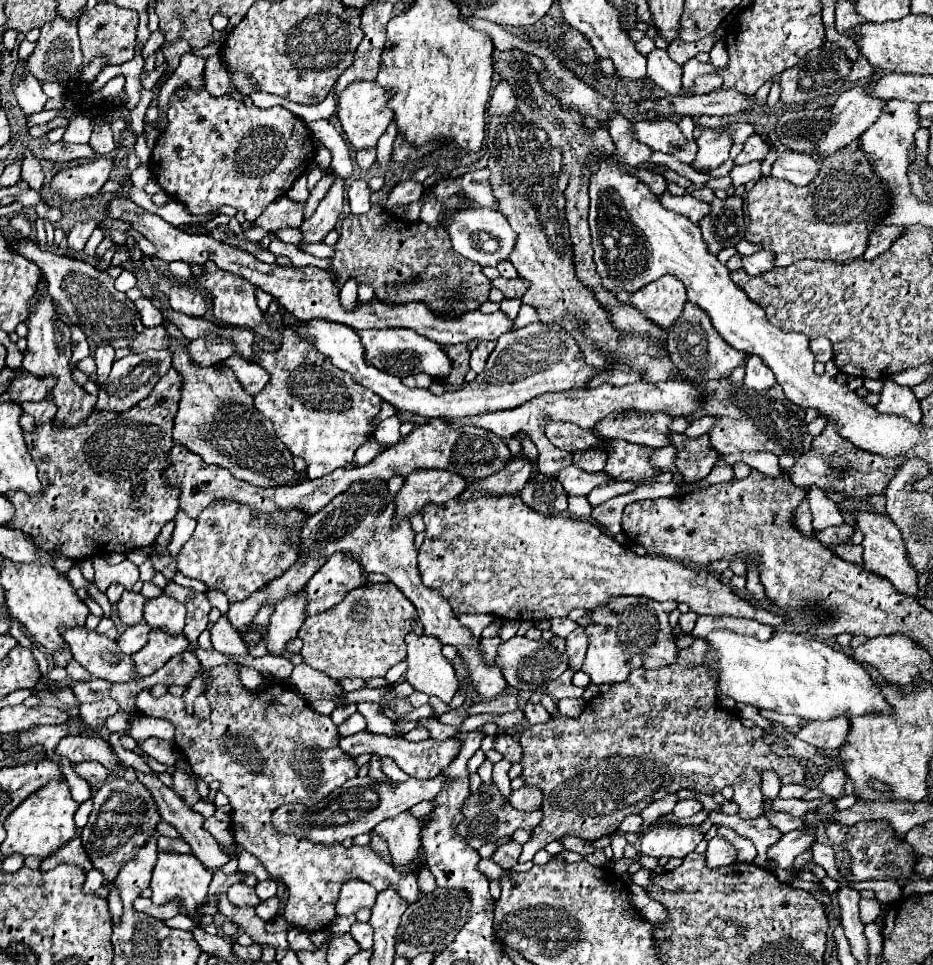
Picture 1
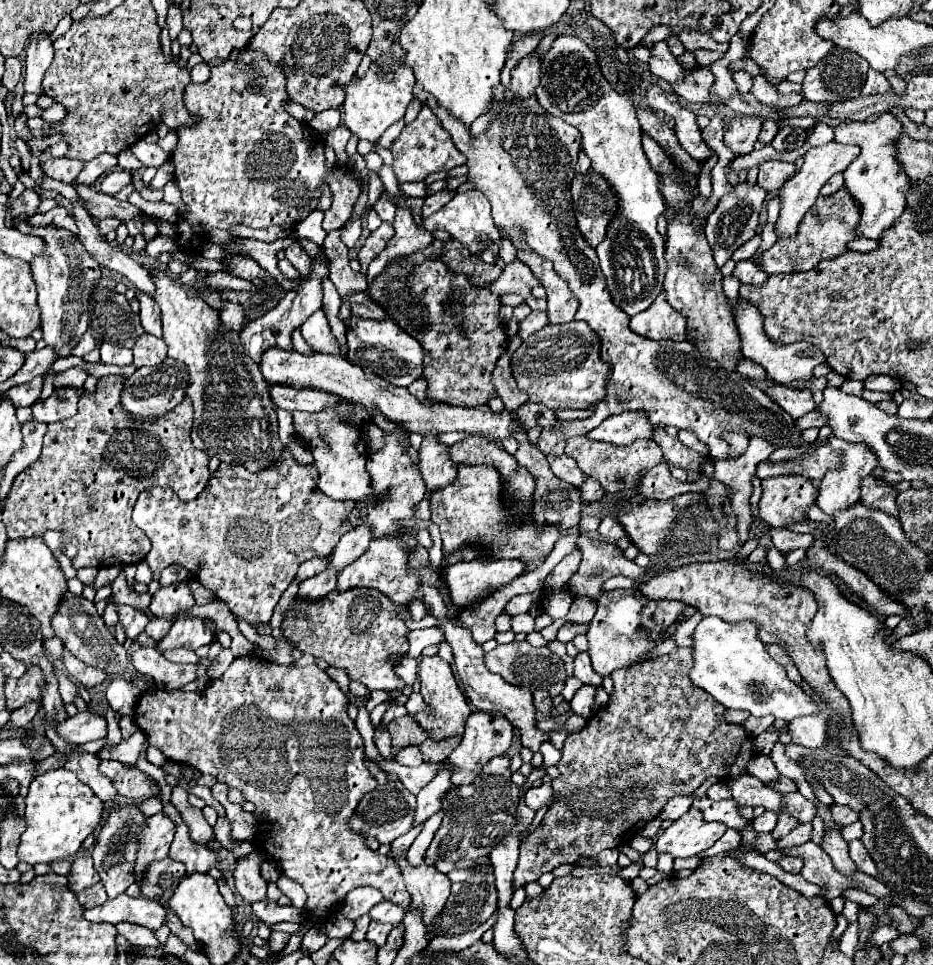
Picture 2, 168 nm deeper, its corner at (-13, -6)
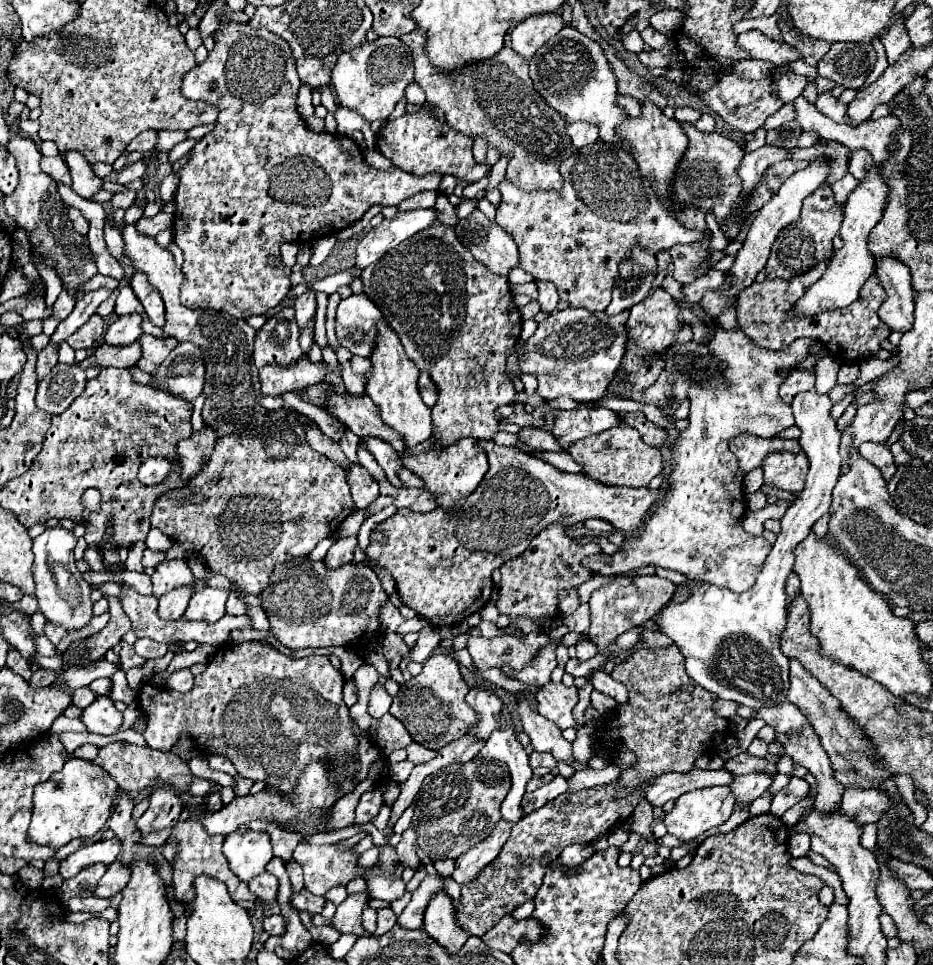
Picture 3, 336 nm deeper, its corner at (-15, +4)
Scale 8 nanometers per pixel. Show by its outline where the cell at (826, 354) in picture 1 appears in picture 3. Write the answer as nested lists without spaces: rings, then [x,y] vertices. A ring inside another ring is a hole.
[[[797,368],[797,370],[793,370],[793,372],[785,378],[785,382],[781,384],[779,396],[781,396],[781,400],[783,400],[785,404],[791,404],[791,400],[793,400],[795,394],[805,392],[805,390],[811,390],[813,386],[815,386],[815,374],[807,372],[805,368]]]

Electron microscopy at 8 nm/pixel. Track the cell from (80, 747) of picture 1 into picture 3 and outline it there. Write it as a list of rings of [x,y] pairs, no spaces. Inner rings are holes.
[[[119,662],[119,670],[117,670],[115,676],[113,676],[113,690],[111,690],[109,698],[111,698],[113,702],[115,702],[115,700],[121,700],[121,702],[125,702],[125,704],[131,704],[131,702],[135,700],[135,692],[127,686],[127,678],[125,678],[125,670],[123,670],[121,662]]]

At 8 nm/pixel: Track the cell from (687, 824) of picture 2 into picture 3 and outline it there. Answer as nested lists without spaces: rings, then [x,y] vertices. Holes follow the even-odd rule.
[[[711,786],[711,788],[691,790],[675,800],[673,810],[669,814],[665,814],[663,824],[667,826],[667,832],[677,836],[679,840],[693,840],[699,834],[707,832],[709,828],[723,824],[729,818],[733,804],[735,804],[735,794],[731,792],[729,786]]]

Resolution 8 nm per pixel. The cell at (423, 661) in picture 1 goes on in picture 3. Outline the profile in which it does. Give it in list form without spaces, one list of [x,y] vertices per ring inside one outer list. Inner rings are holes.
[[[435,654],[423,664],[423,672],[405,682],[399,694],[393,696],[389,712],[405,724],[413,742],[419,742],[429,750],[441,750],[451,740],[465,736],[467,728],[471,728],[471,724],[475,724],[479,718],[475,712],[471,712],[471,706],[465,704],[467,692],[469,686],[459,672],[457,660],[449,654]]]

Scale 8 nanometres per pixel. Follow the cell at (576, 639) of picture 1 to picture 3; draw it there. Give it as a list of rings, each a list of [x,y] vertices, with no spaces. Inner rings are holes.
[[[597,672],[597,674],[593,676],[593,686],[595,686],[595,690],[599,690],[599,692],[611,696],[611,698],[615,698],[615,702],[617,702],[619,706],[621,706],[621,704],[627,704],[625,686],[619,684],[617,680],[613,680],[609,674]]]

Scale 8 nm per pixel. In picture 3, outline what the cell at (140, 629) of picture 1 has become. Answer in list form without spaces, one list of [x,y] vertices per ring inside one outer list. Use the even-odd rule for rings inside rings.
[[[189,584],[187,588],[175,588],[171,592],[165,592],[163,596],[159,596],[159,616],[165,620],[181,618],[193,594],[195,594],[193,584]]]

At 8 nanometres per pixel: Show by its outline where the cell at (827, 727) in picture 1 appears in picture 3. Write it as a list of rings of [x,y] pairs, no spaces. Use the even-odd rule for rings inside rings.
[[[791,702],[781,704],[779,708],[761,708],[757,718],[765,720],[765,724],[773,726],[777,732],[799,732],[807,724],[807,716]]]

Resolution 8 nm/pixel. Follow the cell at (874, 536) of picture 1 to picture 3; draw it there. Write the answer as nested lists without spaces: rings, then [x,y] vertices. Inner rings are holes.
[[[871,442],[861,444],[859,454],[871,464],[875,464],[883,472],[885,480],[891,480],[891,476],[895,474],[895,462],[887,444],[871,444]]]

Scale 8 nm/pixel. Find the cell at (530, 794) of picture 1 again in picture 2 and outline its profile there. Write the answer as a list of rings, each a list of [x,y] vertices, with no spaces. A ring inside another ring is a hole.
[[[543,782],[539,788],[529,788],[525,792],[525,804],[531,810],[539,810],[543,806],[549,806],[551,798],[553,798],[553,790],[551,790],[549,782]]]

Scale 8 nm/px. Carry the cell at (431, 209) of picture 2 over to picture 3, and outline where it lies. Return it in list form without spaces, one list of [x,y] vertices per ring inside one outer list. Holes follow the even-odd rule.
[[[419,192],[419,194],[403,200],[403,204],[399,204],[397,210],[407,212],[407,210],[415,210],[415,208],[433,208],[435,198],[437,198],[437,192]]]

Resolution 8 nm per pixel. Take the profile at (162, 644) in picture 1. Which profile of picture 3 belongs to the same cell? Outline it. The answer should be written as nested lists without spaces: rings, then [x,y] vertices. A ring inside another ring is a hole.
[[[203,588],[203,590],[195,592],[195,596],[191,598],[183,618],[185,620],[205,620],[205,622],[213,624],[225,616],[227,596],[229,596],[227,590]]]

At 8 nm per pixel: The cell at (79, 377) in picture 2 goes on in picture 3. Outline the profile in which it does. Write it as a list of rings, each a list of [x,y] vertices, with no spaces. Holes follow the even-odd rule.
[[[135,340],[133,344],[123,346],[123,348],[115,348],[115,346],[103,344],[77,366],[83,368],[83,370],[87,370],[89,366],[95,366],[95,364],[99,364],[101,368],[107,368],[107,366],[129,368],[129,366],[137,364],[139,358],[141,358],[141,344],[139,344],[139,340]]]

